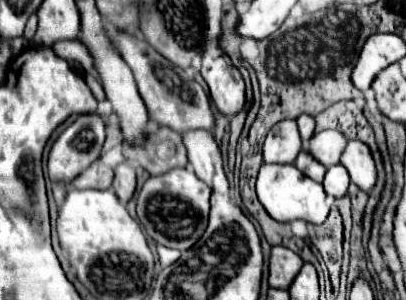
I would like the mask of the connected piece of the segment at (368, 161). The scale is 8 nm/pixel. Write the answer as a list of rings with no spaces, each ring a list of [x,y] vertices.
[[[348,140],[342,152],[340,164],[348,170],[356,186],[360,186],[364,192],[372,190],[372,186],[376,184],[376,168],[374,168],[374,160],[366,144],[358,140]]]

